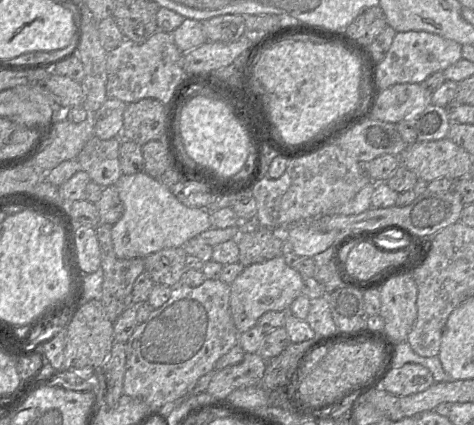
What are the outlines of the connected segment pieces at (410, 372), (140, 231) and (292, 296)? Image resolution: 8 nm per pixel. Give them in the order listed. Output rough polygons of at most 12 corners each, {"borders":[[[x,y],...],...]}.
{"borders":[[[391,368],[381,388],[409,396],[434,383],[428,368]],[[145,171],[122,175],[118,258],[183,247],[212,227]],[[284,255],[246,266],[230,285],[238,333],[287,312],[303,277]]]}

